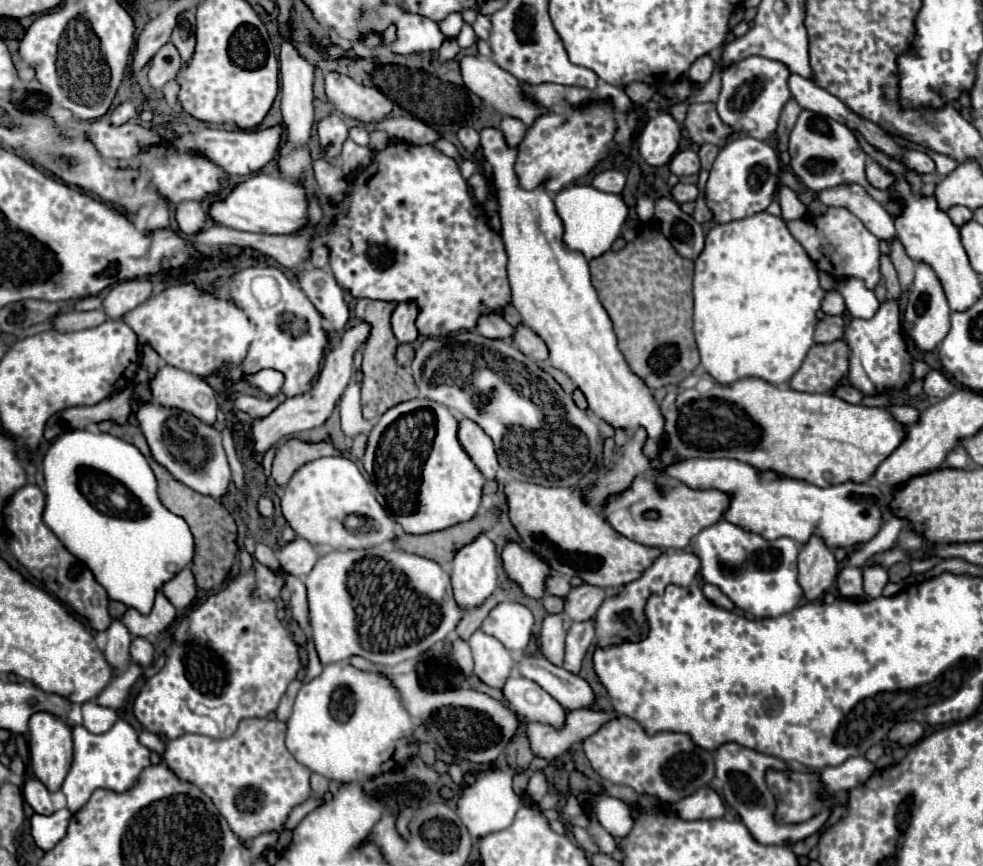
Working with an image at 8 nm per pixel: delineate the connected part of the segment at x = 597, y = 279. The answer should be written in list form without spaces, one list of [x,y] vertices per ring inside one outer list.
[[[648,221],[624,249],[592,259],[590,273],[592,285],[614,323],[622,355],[650,389],[680,383],[694,373],[700,363],[692,333],[694,263],[676,253],[656,221]]]

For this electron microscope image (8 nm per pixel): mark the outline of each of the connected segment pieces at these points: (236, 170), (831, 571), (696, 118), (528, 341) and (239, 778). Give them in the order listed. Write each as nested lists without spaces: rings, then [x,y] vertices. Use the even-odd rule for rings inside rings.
[[[274,125],[268,129],[258,129],[258,131],[244,131],[244,129],[234,129],[234,131],[214,131],[214,129],[202,129],[196,133],[182,133],[178,139],[178,145],[184,147],[194,147],[196,151],[202,151],[210,161],[220,165],[226,173],[230,175],[252,175],[266,167],[276,155],[282,145],[284,137],[284,125]]]
[[[812,535],[798,553],[798,583],[804,589],[806,599],[820,599],[838,573],[838,561],[832,549],[818,537]]]
[[[692,103],[688,107],[684,127],[696,145],[714,143],[724,147],[724,139],[732,133],[732,129],[720,121],[714,103]]]
[[[520,325],[520,327],[516,329],[512,341],[514,341],[514,345],[516,345],[522,353],[526,353],[528,357],[532,357],[534,361],[546,361],[546,359],[548,359],[548,347],[546,347],[546,343],[544,343],[532,329]]]
[[[244,719],[228,739],[182,735],[166,743],[166,765],[184,781],[200,787],[240,839],[280,831],[294,807],[310,797],[310,769],[300,765],[284,745],[286,723]]]

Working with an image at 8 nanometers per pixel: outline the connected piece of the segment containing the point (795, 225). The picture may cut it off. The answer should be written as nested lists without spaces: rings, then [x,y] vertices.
[[[828,207],[820,217],[804,217],[788,221],[790,233],[802,243],[808,257],[814,261],[816,269],[840,279],[862,279],[868,289],[880,283],[880,245],[864,223],[844,207]]]

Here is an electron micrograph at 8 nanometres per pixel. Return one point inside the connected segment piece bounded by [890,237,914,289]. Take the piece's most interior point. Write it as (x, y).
(903, 263)

